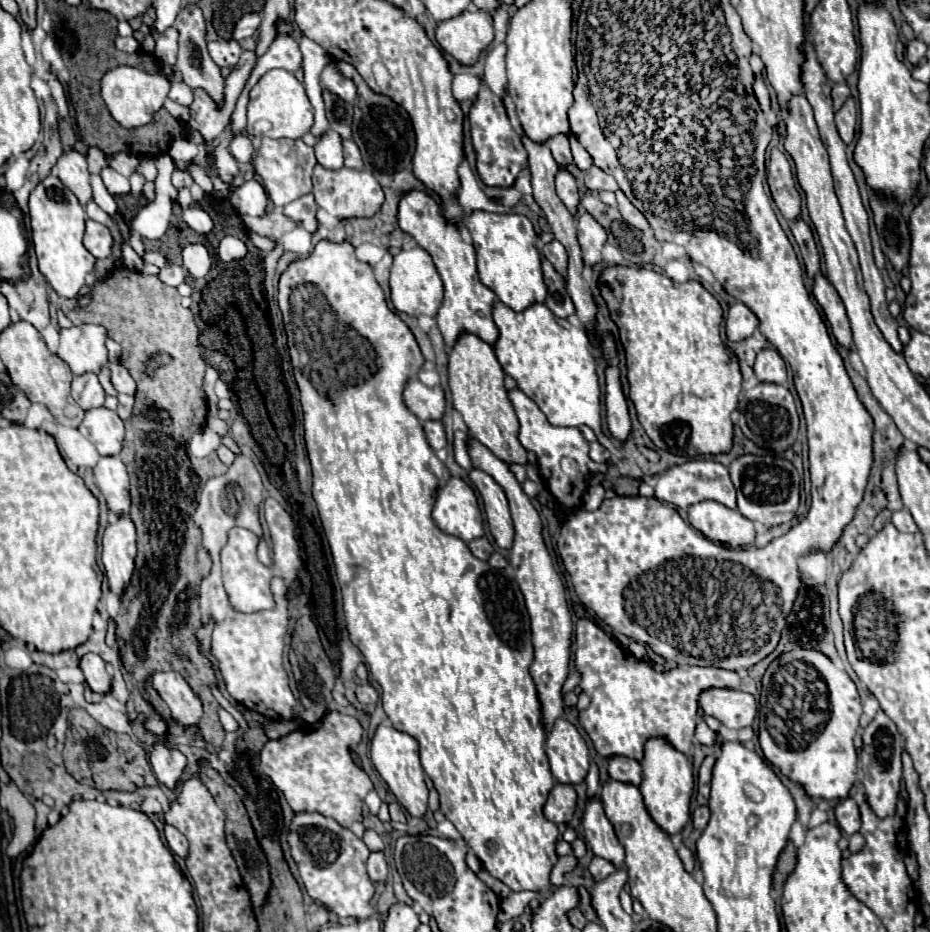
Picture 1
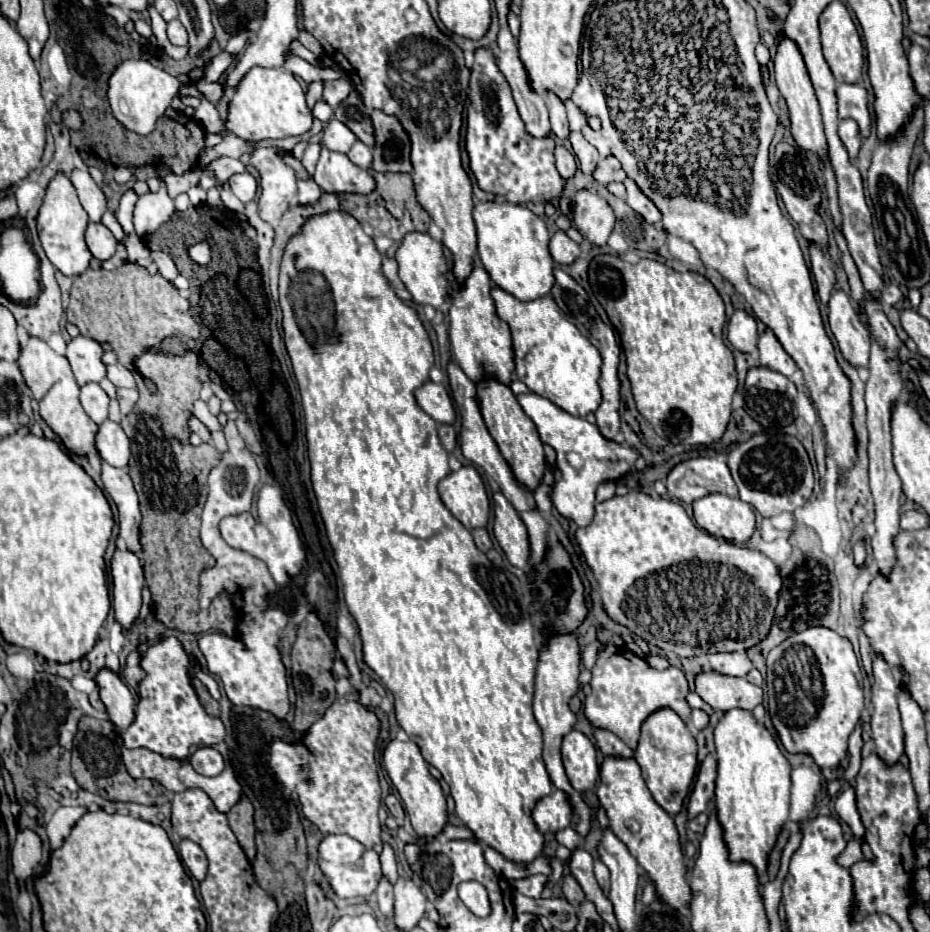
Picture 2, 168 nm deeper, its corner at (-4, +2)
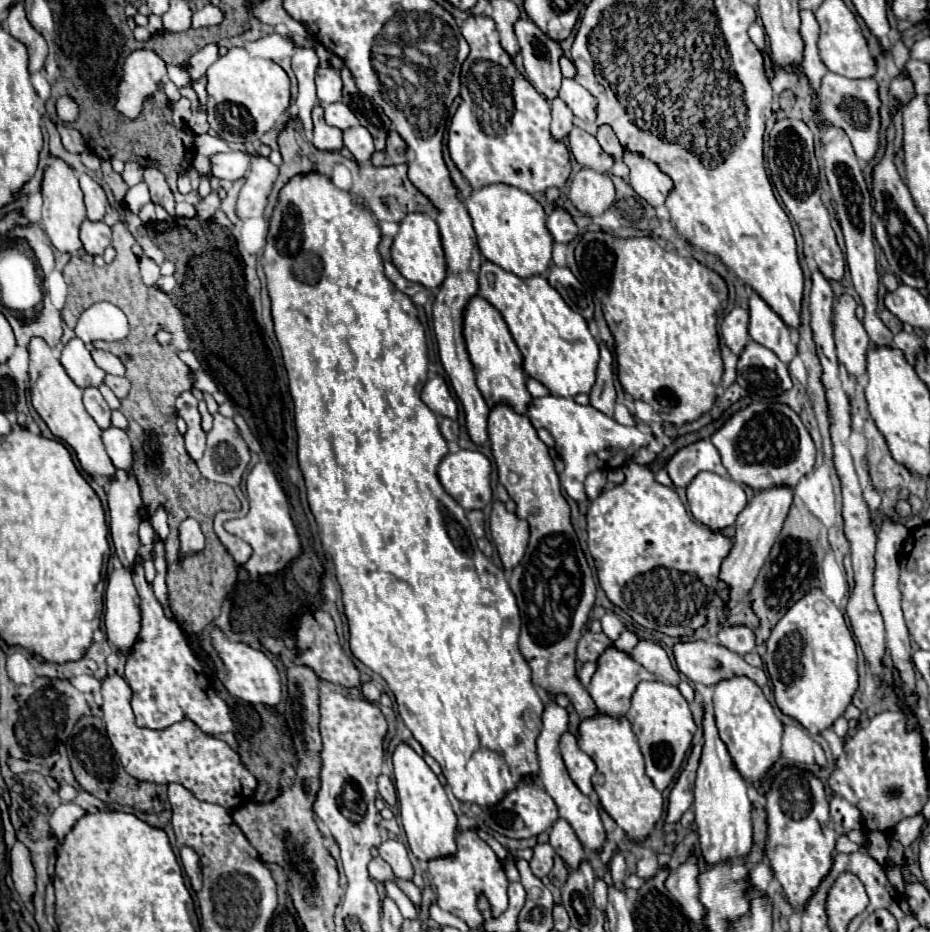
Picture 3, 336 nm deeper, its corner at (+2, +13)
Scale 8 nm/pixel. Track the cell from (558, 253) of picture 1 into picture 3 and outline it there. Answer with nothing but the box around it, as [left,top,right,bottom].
[546,209,578,245]

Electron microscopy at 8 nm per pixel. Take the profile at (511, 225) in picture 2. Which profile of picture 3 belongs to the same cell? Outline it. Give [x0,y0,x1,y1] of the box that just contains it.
[466,185,554,279]

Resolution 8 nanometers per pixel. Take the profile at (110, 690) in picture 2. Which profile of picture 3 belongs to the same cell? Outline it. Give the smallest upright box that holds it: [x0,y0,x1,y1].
[102,673,256,809]

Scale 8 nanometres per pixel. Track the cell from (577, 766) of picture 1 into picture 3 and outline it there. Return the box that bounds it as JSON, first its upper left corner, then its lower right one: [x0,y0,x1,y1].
[560,731,596,795]

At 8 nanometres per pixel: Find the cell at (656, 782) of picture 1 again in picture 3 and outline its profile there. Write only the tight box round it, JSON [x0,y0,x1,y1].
[626,681,696,791]

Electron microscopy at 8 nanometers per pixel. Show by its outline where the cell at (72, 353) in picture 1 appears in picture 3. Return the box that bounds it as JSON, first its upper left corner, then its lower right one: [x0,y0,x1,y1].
[60,337,106,387]

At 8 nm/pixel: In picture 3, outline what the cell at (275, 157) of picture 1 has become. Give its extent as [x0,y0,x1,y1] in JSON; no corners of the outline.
[236,151,278,219]

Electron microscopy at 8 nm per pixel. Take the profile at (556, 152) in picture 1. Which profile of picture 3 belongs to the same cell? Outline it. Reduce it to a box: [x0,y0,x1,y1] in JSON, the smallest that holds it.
[514,13,562,101]

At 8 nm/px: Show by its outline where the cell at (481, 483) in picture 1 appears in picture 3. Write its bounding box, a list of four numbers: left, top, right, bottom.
[490,501,530,571]

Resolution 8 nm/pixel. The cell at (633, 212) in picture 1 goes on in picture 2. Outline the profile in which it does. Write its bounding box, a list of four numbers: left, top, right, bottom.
[624,178,662,224]

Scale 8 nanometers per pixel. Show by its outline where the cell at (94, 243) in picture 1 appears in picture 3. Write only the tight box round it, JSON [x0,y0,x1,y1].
[80,221,112,255]

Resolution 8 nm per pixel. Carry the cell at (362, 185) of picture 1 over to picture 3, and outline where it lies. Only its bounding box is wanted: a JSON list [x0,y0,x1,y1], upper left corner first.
[312,105,342,151]

